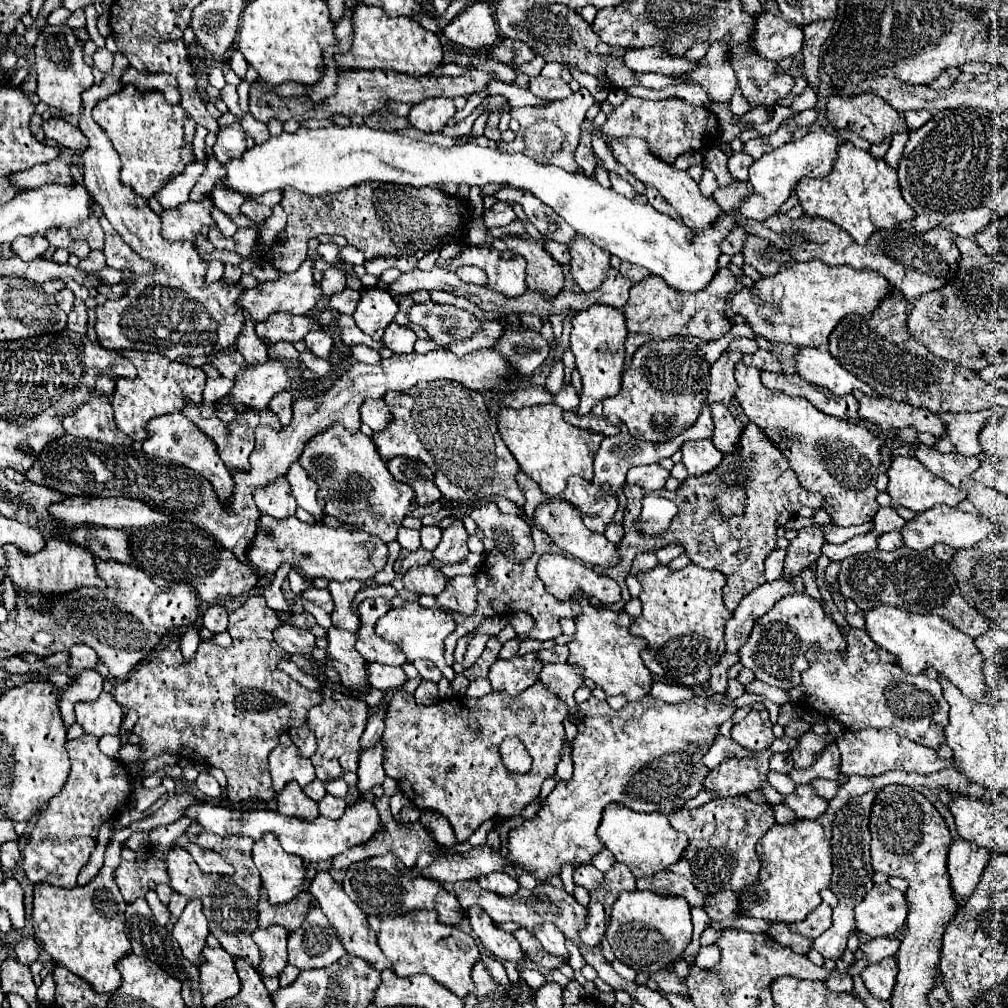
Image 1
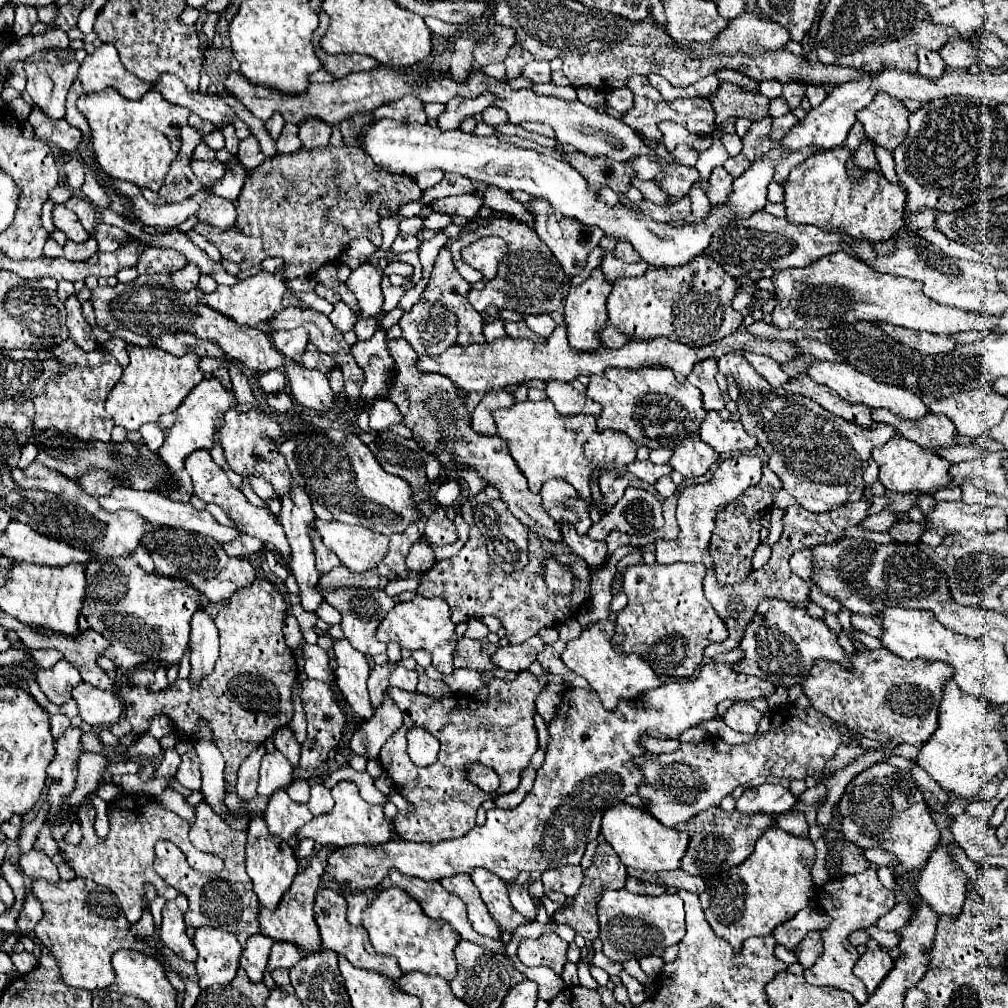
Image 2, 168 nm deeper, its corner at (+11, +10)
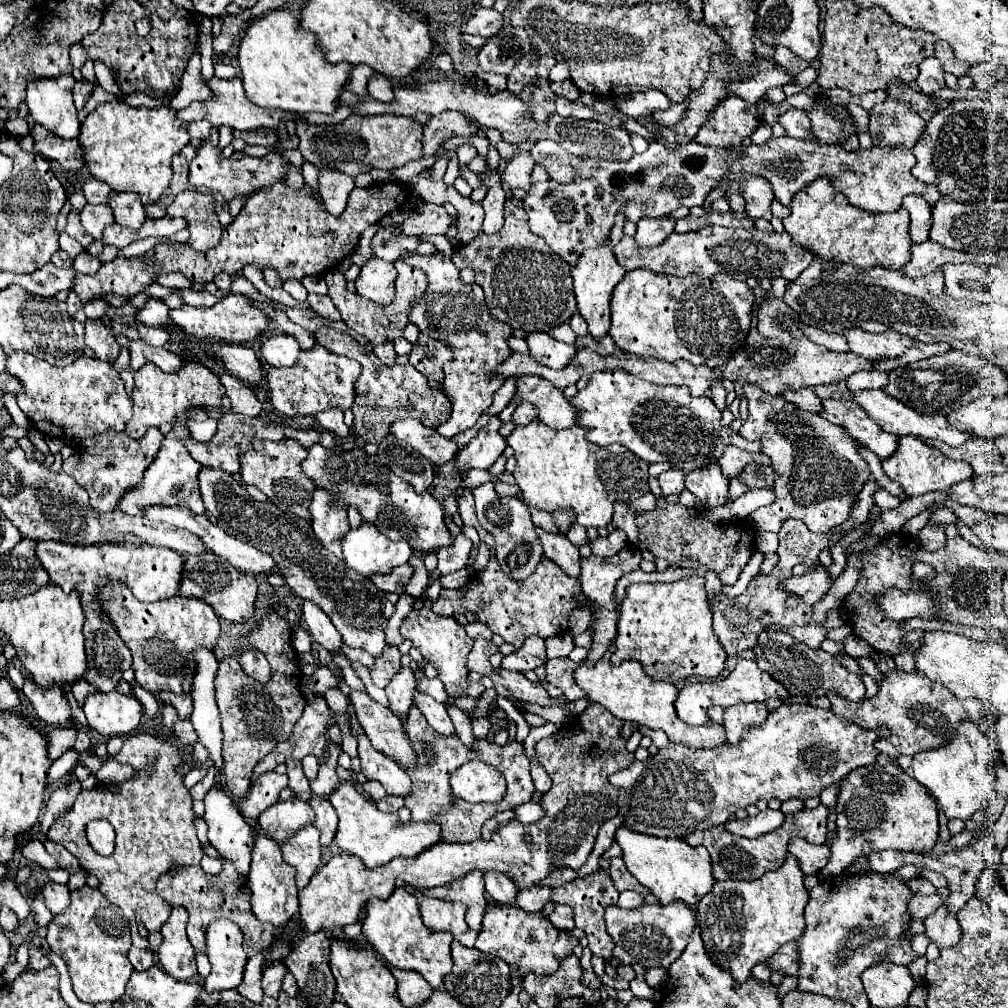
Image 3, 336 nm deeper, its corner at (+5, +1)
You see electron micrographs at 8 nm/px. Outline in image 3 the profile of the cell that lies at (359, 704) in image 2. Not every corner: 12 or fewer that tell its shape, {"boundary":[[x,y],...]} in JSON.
{"boundary":[[352,690],[372,746],[400,766],[418,758],[402,722],[386,706]]}

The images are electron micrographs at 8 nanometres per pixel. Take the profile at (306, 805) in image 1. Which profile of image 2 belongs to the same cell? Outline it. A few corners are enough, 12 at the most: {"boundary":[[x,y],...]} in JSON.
{"boundary":[[286,789],[270,797],[264,821],[272,835],[294,847],[296,829],[314,815],[288,797]]}

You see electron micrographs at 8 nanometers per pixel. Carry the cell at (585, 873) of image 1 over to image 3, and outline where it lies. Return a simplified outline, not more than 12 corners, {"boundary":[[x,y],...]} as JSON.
{"boundary":[[552,888],[520,890],[512,906],[538,912],[548,902]]}

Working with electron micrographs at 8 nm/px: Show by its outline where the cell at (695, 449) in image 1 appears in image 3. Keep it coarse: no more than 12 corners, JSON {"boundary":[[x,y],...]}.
{"boundary":[[720,466],[686,474],[686,488],[706,508],[726,506],[728,478]]}

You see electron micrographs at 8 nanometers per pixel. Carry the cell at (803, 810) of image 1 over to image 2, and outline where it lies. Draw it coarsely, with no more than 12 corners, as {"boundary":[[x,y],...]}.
{"boundary":[[764,783],[736,801],[742,813],[784,813],[798,797]]}

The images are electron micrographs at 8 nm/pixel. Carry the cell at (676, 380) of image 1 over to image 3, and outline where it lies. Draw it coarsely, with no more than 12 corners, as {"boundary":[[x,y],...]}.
{"boundary":[[626,370],[596,372],[570,404],[596,446],[686,472],[726,446],[708,396]]}

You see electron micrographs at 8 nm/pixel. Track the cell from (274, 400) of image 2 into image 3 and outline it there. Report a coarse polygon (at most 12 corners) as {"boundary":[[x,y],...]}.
{"boundary":[[316,344],[266,374],[282,416],[348,410],[360,364]]}

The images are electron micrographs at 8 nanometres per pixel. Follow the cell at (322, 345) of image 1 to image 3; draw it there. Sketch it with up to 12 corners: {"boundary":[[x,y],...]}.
{"boundary":[[288,334],[270,336],[260,356],[274,368],[294,366],[298,342]]}

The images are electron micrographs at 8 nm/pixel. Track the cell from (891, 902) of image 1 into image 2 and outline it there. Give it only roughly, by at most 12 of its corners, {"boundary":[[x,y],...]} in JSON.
{"boundary":[[876,871],[844,875],[818,887],[832,917],[824,955],[804,971],[812,985],[868,1001],[852,975],[848,935],[876,925],[894,907]]}

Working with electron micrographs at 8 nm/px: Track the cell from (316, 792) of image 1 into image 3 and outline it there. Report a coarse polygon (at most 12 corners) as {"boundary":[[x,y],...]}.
{"boundary":[[298,798],[268,806],[258,824],[278,844],[314,822]]}

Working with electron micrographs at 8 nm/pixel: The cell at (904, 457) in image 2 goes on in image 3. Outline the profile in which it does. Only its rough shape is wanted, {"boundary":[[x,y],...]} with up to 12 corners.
{"boundary":[[902,436],[882,460],[908,496],[946,490],[972,478],[920,438]]}

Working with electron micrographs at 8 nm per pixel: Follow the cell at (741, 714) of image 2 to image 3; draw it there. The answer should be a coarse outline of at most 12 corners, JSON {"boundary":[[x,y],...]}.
{"boundary":[[734,704],[724,710],[724,730],[738,744],[748,724],[766,720],[766,704]]}

